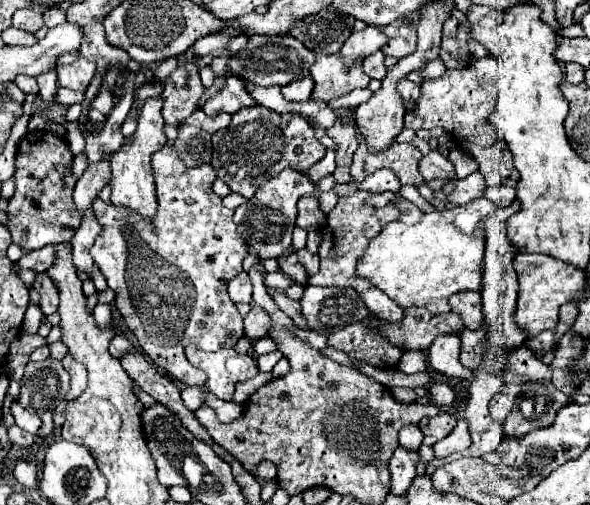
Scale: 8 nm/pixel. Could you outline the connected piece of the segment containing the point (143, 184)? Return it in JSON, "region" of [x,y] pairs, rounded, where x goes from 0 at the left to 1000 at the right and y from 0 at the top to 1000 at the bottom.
{"region":[[[254,194],[244,202],[234,253],[227,261],[224,285],[210,289],[197,305],[190,305],[190,404],[193,408],[214,408],[227,420],[234,420],[244,436],[258,436],[264,428],[264,368],[258,349],[258,305],[264,297],[275,297],[281,289],[281,269],[275,261],[278,238],[275,238],[275,194]]]}

